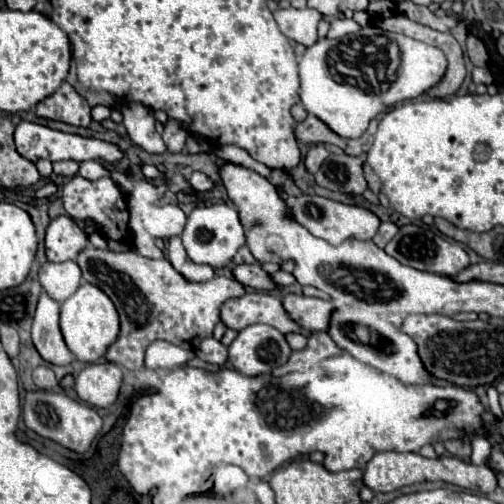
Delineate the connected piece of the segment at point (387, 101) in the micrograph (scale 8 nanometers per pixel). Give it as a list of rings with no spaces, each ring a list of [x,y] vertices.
[[[371,25],[341,39],[321,39],[315,45],[307,47],[305,55],[299,61],[299,79],[301,79],[299,97],[305,111],[317,115],[339,137],[357,139],[367,131],[371,119],[375,119],[379,113],[387,111],[389,107],[401,101],[409,101],[423,95],[443,79],[445,71],[447,59],[441,49],[409,39],[405,35],[381,31]]]

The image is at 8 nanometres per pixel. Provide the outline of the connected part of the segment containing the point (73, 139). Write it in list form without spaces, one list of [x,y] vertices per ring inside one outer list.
[[[21,121],[15,129],[15,145],[21,157],[29,159],[29,161],[39,161],[39,159],[49,159],[49,161],[63,161],[63,159],[73,159],[77,163],[81,161],[89,161],[89,159],[103,159],[103,161],[117,161],[123,157],[123,153],[119,151],[117,145],[99,141],[99,139],[89,139],[89,137],[81,137],[81,135],[71,135],[71,133],[63,133],[63,131],[55,131],[49,129],[45,125],[39,123],[29,123],[29,121]]]

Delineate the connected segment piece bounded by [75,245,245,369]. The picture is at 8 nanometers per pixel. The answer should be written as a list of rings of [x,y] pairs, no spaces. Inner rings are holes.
[[[87,245],[77,255],[83,279],[99,287],[115,303],[121,317],[119,339],[107,349],[105,357],[125,369],[141,369],[143,355],[151,341],[163,339],[183,349],[197,349],[197,345],[213,335],[219,323],[219,307],[231,297],[241,297],[245,287],[231,277],[219,275],[207,283],[189,283],[167,259],[147,259],[135,251],[103,251]]]

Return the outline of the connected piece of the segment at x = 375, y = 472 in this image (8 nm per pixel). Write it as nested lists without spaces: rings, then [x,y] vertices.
[[[383,451],[377,453],[363,471],[363,483],[371,491],[389,493],[403,485],[413,485],[421,481],[445,481],[463,489],[471,489],[475,493],[491,493],[497,489],[497,473],[489,469],[487,465],[471,465],[457,457],[437,457],[437,459],[425,459],[419,453],[395,453],[395,451]]]

